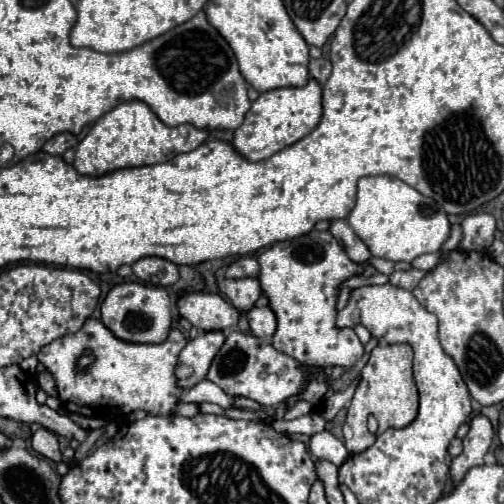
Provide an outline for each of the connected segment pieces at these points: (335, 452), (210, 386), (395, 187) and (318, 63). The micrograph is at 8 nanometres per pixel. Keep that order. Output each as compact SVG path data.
M327 430L311 436L309 450L311 450L313 458L323 458L323 460L335 462L337 466L343 464L343 460L347 460L347 456L349 456L345 444L343 444L341 440L337 440L337 438L335 438L331 432L327 432Z
M201 380L197 386L185 390L185 392L181 394L181 400L183 400L183 402L193 402L193 404L213 402L213 404L219 404L221 408L231 408L231 406L233 406L233 400L231 400L219 386L215 386L215 384L209 382L209 380Z
M369 176L361 178L357 184L357 204L347 216L349 226L355 230L355 234L369 246L371 254L377 258L385 260L403 260L403 262L413 262L417 256L427 254L427 252L441 252L443 244L447 242L447 236L451 234L451 224L447 220L447 214L443 208L433 200L411 188L409 184L401 182L395 176Z
M325 58L319 60L311 60L309 62L309 74L313 80L317 80L319 84L325 84L327 78L331 76L331 62Z

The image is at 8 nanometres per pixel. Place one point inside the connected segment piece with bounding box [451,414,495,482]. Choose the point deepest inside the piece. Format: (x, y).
(475, 445)

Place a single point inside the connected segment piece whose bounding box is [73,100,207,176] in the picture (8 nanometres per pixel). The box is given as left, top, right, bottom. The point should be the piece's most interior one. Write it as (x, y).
(131, 135)

